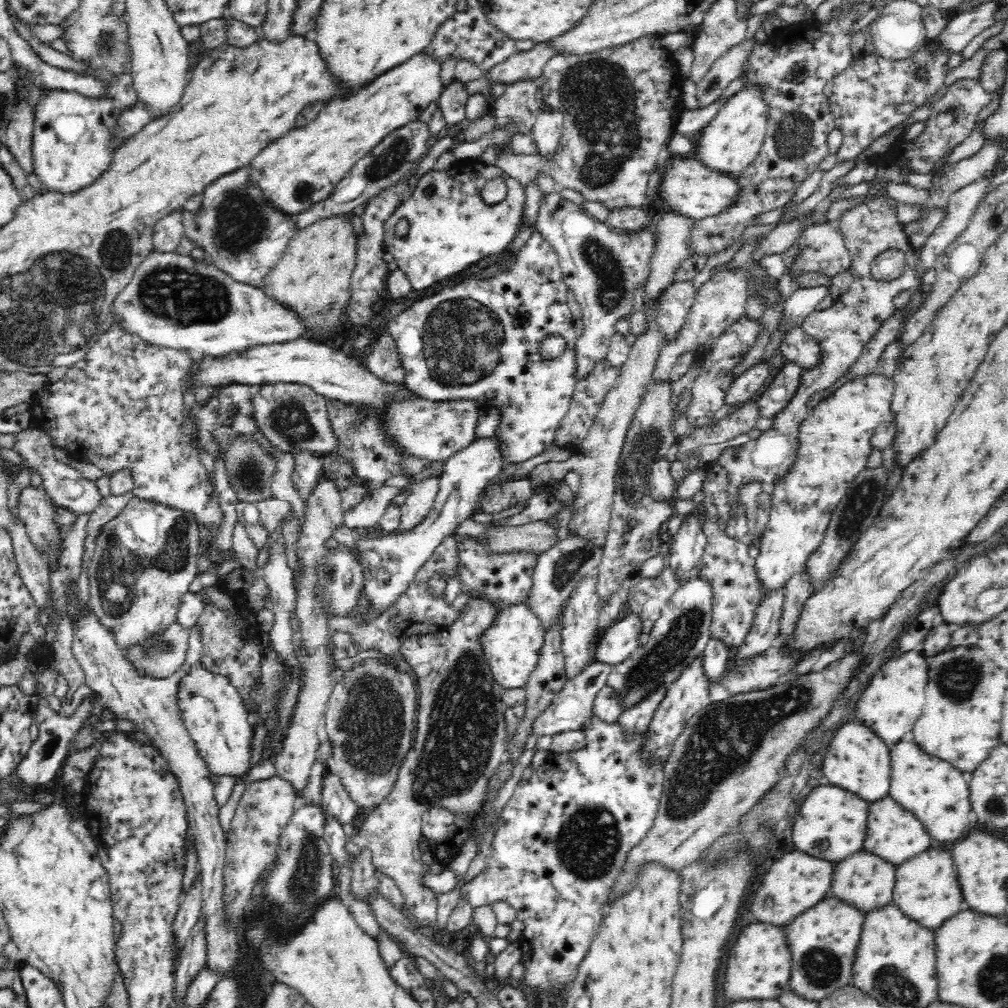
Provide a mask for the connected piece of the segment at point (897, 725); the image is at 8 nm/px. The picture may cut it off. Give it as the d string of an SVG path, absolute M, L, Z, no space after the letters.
M906 652L900 658L894 658L884 664L882 672L870 680L868 688L862 692L858 704L856 704L856 718L862 720L866 726L872 726L884 742L900 742L906 732L912 730L914 722L924 712L924 690L928 684L928 664L924 662L924 656L918 652Z

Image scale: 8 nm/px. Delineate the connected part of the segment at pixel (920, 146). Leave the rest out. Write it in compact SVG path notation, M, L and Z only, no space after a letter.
M977 78L958 79L946 89L943 97L933 105L931 113L925 122L925 129L915 138L915 141L904 143L904 150L898 158L899 163L904 158L909 158L909 166L917 174L932 172L941 157L960 144L974 128L978 112L986 106L993 96L985 91Z

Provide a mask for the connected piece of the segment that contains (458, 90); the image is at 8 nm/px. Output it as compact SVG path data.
M458 80L452 81L452 84L443 88L436 103L440 107L440 112L442 112L446 124L454 126L466 121L464 106L466 106L469 95L468 91L464 89L464 83Z

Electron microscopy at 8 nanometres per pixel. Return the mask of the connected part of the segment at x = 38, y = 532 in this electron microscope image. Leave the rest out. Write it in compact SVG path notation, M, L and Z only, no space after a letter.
M30 484L24 487L19 494L17 508L19 519L23 521L29 539L37 548L57 541L52 520L49 520L53 514L53 502L44 489Z

